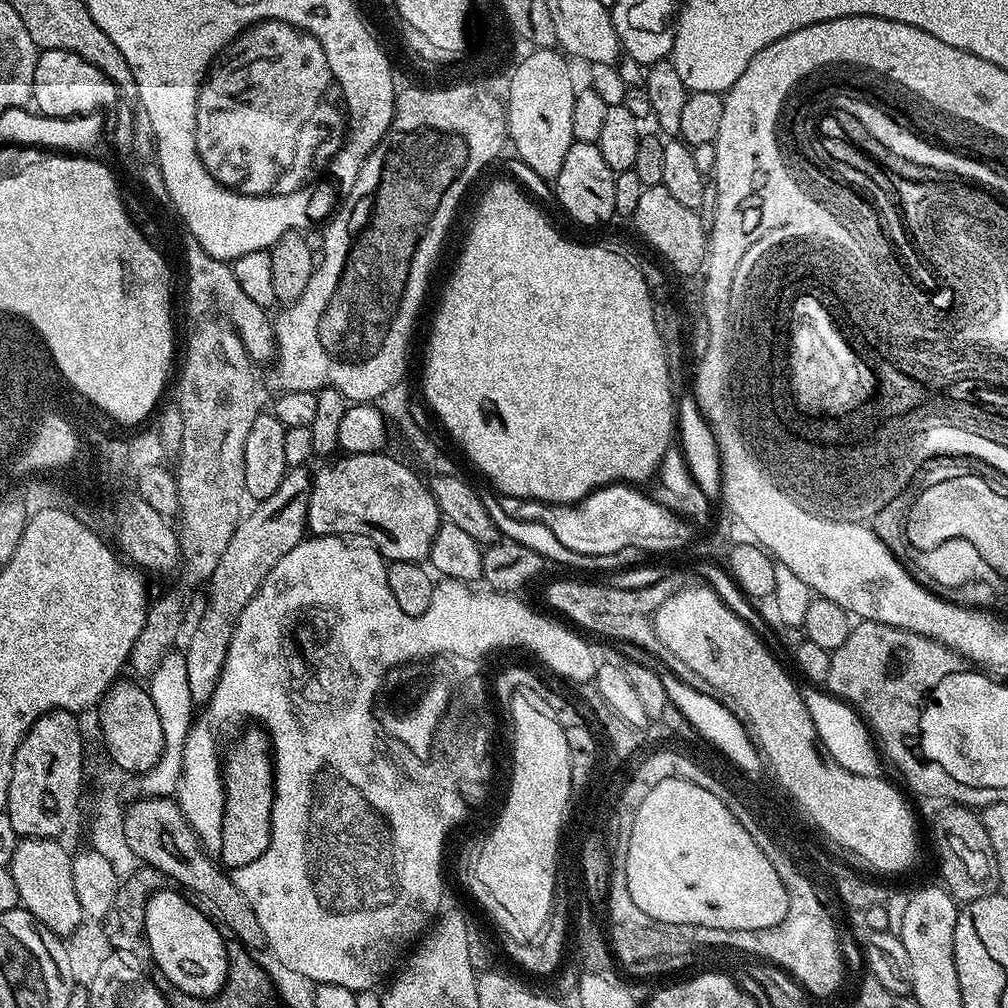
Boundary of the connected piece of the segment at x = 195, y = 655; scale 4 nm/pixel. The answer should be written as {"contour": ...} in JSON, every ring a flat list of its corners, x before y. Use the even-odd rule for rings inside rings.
{"contour":[[304,466,289,468,288,473,282,478,282,486,278,486,278,490,274,490,274,494,270,494,270,498,259,501,255,505,256,509,253,510,252,516,245,515,241,519,226,550,220,556,218,566,212,571,210,577,212,589,208,592,208,609,197,622,196,629,193,630,192,637,188,640,188,648,186,647,184,652,186,678,190,678,190,694,193,705,204,706,211,701,216,683,220,681,220,675,224,669,230,642,234,638,234,630,240,623,242,610,246,610,246,606,254,598,254,594,258,594,258,590,266,576,270,574,270,570,274,570,274,566,278,566,278,562,282,562,282,558,286,558,286,554,290,554,290,550,294,550,294,546,298,546,306,539,313,477,313,473,307,472,308,470]]}

